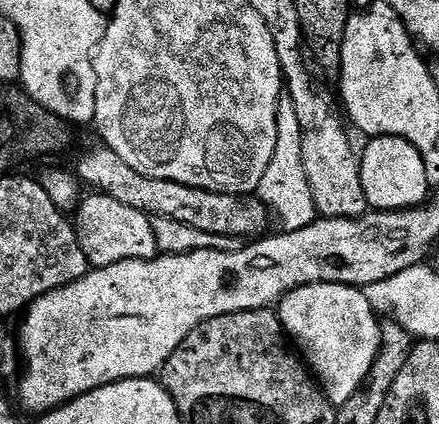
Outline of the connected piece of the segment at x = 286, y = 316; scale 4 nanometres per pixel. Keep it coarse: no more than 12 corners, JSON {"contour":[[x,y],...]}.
{"contour":[[308,284],[275,311],[326,398],[346,404],[381,350],[349,284]]}

